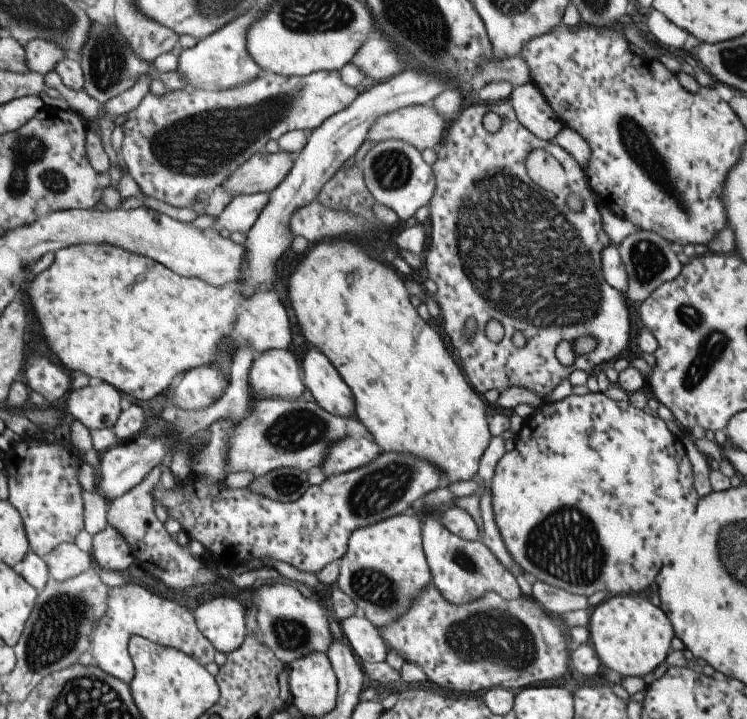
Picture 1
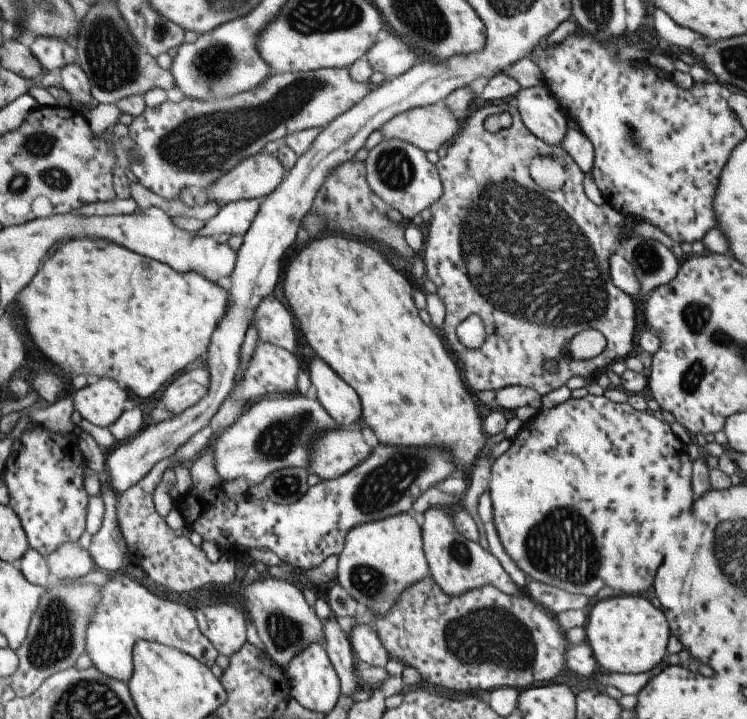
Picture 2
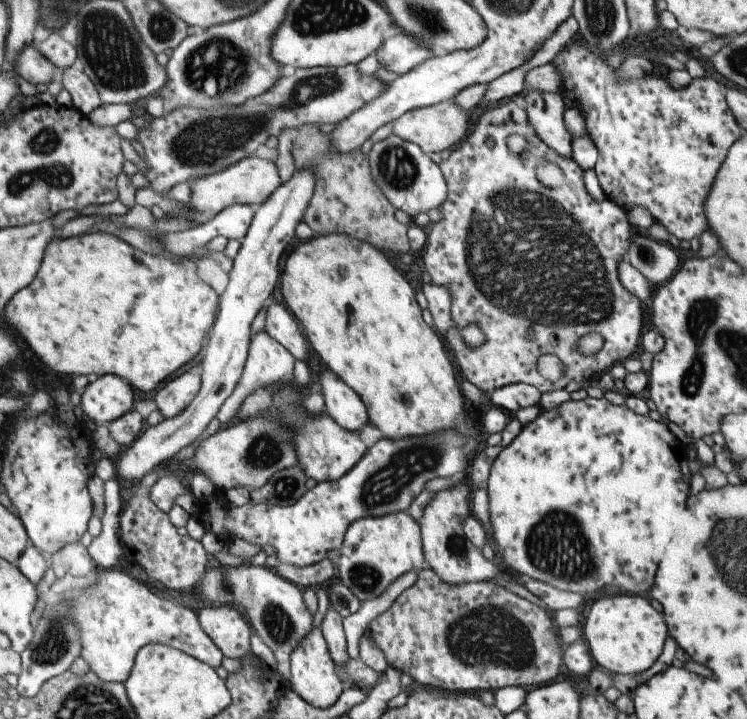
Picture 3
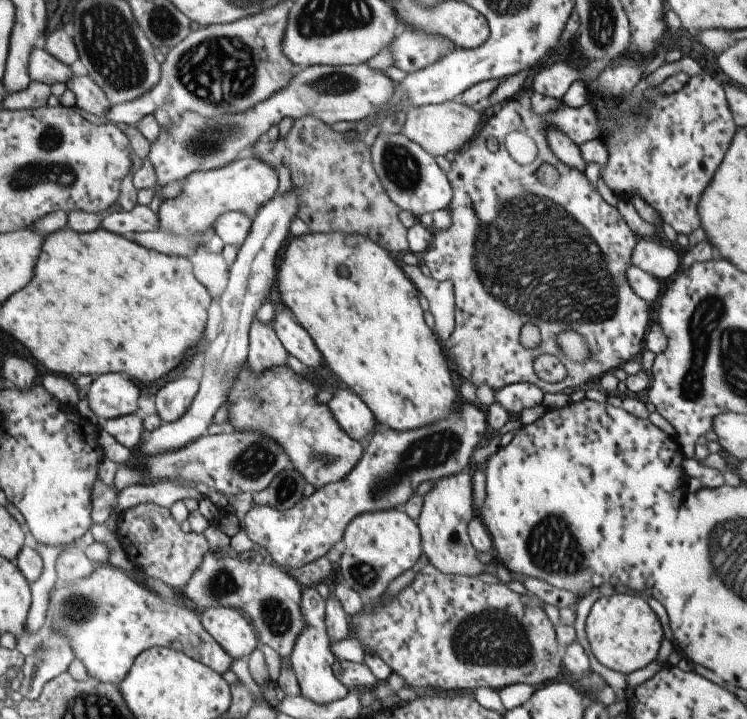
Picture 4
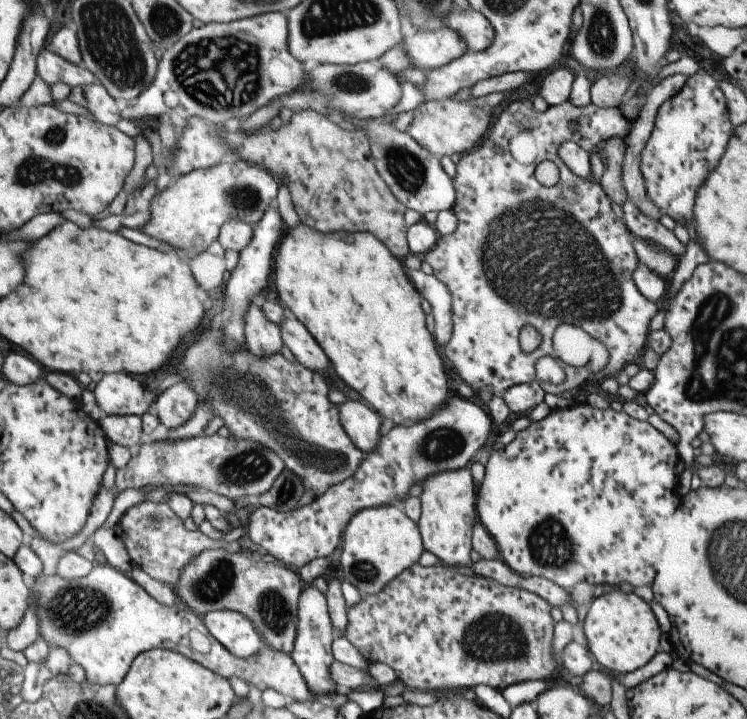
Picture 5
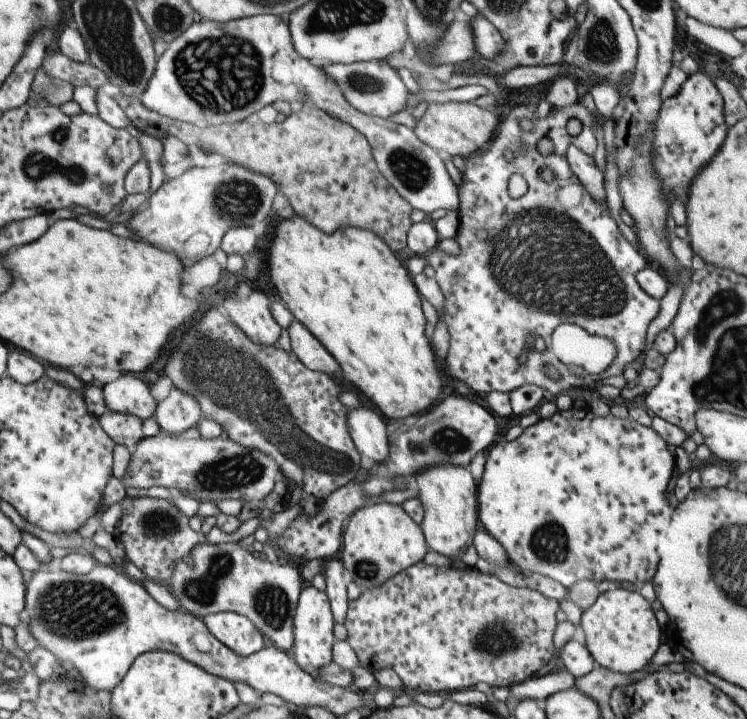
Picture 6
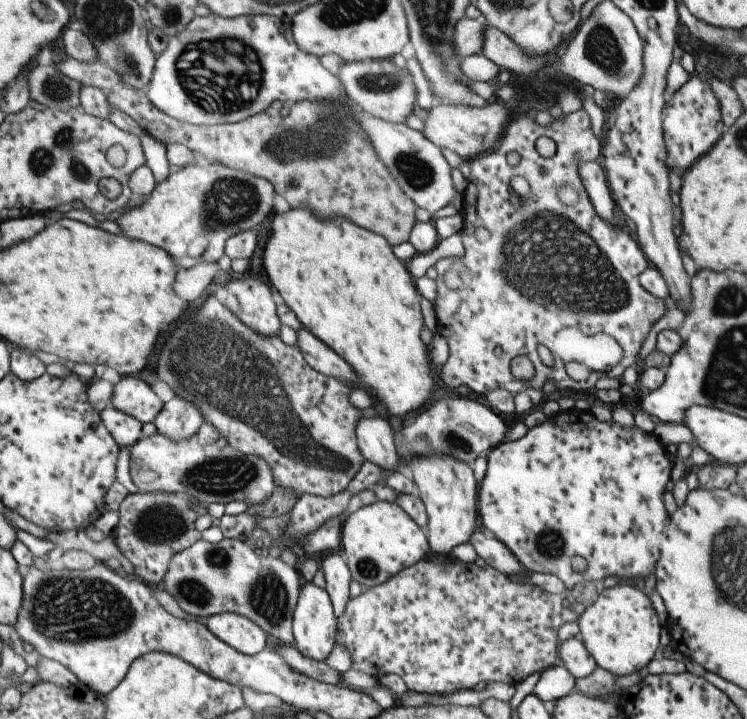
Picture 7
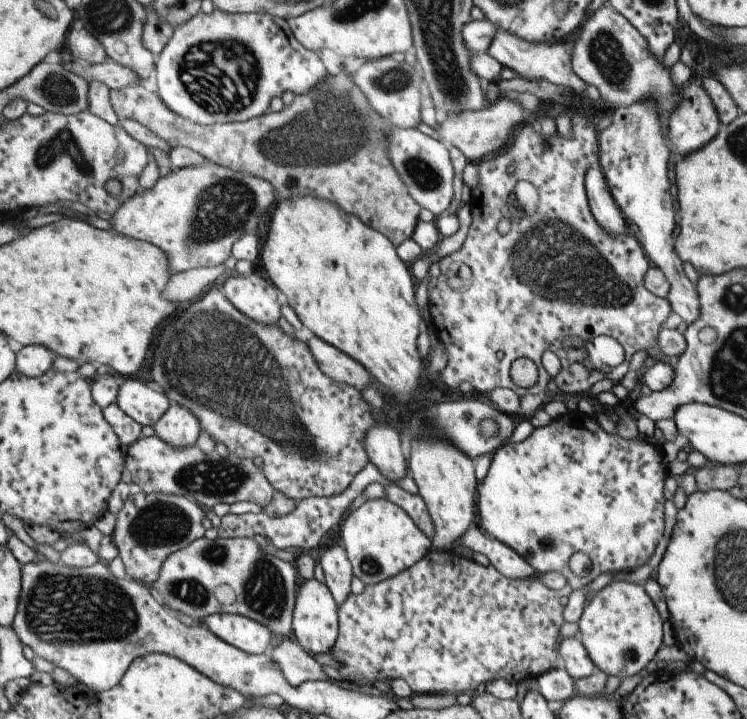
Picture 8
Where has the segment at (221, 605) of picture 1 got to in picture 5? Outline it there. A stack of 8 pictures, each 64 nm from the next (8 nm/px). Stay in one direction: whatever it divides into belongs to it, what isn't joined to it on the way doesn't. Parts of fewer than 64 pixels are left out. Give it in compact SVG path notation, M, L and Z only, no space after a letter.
M223 609L205 613L202 623L209 634L233 656L246 659L261 646L261 638L253 623L237 611Z

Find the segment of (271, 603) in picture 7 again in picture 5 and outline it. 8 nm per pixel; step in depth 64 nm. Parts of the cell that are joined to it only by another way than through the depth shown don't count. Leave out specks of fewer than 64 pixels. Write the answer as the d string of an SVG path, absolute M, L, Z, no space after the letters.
M224 545L218 549L205 549L196 554L192 561L180 570L180 578L171 587L176 598L183 600L183 604L192 613L204 615L223 609L237 611L253 623L265 646L290 654L296 629L297 601L302 590L298 573L289 567L274 564L270 558L251 560L248 551L237 549L233 545Z

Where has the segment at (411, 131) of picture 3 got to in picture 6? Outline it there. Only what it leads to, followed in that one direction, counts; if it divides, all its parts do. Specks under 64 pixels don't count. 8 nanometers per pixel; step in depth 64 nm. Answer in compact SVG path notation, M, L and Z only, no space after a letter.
M448 101L429 103L413 129L416 137L443 157L460 156L466 158L471 153L481 151L492 140L492 135L500 118L492 108L484 109L473 102Z

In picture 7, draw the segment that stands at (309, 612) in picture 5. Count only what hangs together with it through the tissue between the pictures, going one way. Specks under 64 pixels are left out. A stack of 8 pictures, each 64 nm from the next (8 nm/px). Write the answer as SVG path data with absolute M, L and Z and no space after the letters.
M312 581L306 582L299 589L299 594L292 612L292 635L296 649L307 658L323 661L336 645L336 616L324 588Z

